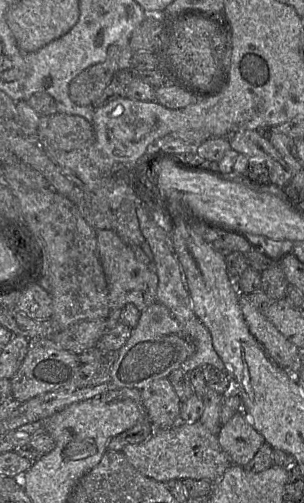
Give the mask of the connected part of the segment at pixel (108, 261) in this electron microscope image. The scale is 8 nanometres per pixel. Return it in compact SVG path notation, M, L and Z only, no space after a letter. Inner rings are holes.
M112 229L96 230L99 259L108 283L108 303L111 313L118 313L131 303L142 312L157 301L158 276L138 260L134 249Z

